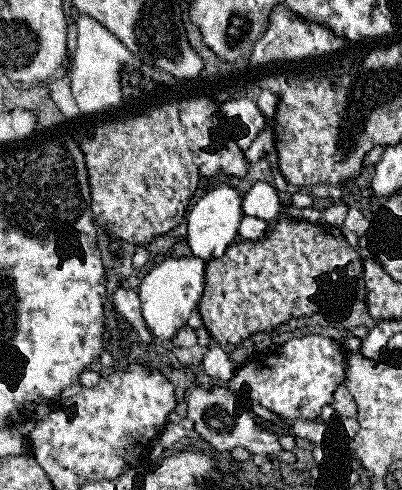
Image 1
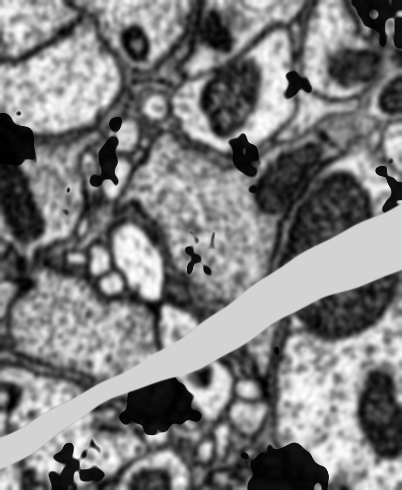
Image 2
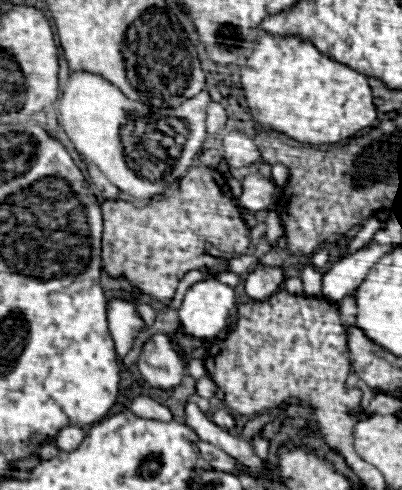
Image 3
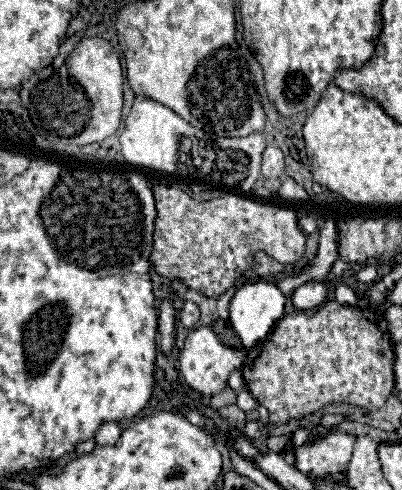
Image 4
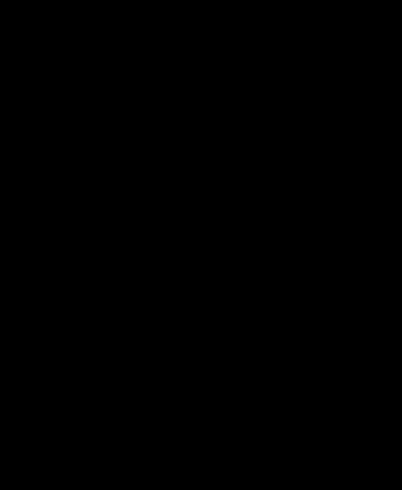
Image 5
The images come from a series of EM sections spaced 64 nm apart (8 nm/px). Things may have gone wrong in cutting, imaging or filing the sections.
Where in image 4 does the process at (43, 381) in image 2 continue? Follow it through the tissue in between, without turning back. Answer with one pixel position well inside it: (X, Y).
(328, 458)

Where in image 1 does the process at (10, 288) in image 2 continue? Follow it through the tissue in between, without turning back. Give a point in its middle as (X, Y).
(358, 228)

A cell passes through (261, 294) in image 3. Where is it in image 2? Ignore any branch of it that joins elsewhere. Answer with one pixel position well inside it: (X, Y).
(111, 284)

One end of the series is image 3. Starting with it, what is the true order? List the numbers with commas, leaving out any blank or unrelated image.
3, 4, 1, 2

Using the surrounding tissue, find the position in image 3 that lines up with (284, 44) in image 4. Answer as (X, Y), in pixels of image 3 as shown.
(210, 1)

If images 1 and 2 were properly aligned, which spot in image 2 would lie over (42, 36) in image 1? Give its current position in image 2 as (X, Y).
(324, 60)

